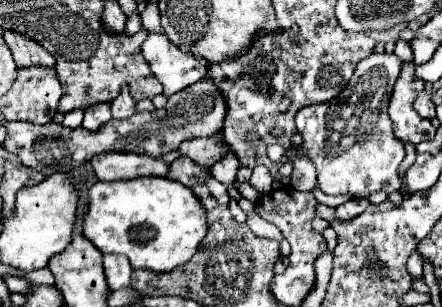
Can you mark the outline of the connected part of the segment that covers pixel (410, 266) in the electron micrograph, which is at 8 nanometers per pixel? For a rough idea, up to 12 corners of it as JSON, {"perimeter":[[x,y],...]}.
{"perimeter":[[417,250],[407,260],[413,278],[423,279],[423,260]]}

